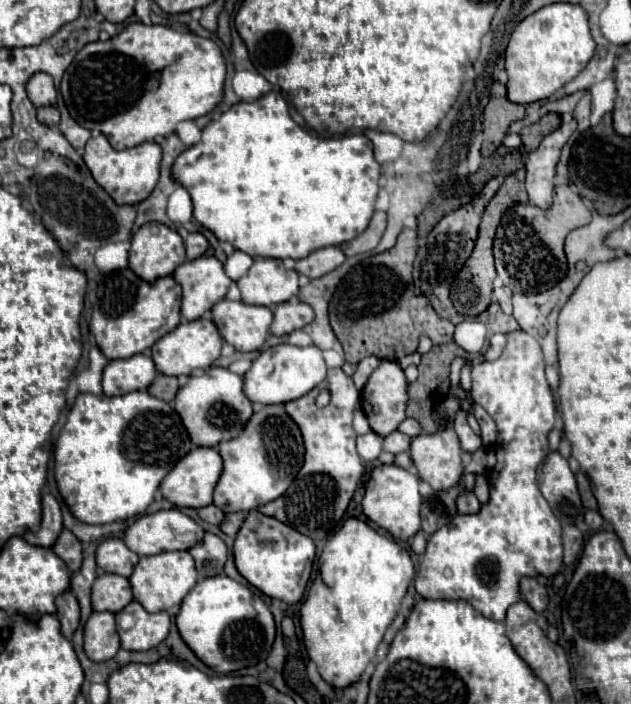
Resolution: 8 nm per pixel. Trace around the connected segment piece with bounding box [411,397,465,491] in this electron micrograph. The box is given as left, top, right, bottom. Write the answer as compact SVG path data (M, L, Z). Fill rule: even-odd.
M447 397L441 403L439 411L445 413L445 417L447 417L447 429L437 431L435 435L419 435L419 437L415 437L413 443L411 443L411 455L413 455L413 465L419 471L419 477L425 483L429 483L433 489L445 491L445 489L451 489L451 487L459 485L463 475L465 475L465 467L461 463L461 445L459 445L459 439L457 439L457 435L453 431L453 425L451 425L451 417L459 411L459 401L453 399L453 397Z

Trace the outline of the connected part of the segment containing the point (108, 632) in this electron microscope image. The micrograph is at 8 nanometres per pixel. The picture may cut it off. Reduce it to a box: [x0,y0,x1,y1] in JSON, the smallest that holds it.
[85,611,119,661]

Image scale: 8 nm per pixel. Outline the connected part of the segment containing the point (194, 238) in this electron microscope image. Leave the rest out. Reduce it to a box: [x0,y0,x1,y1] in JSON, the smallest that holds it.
[185,233,209,259]

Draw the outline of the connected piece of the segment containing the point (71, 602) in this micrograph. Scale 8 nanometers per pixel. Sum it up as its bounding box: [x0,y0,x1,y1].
[55,591,81,639]

